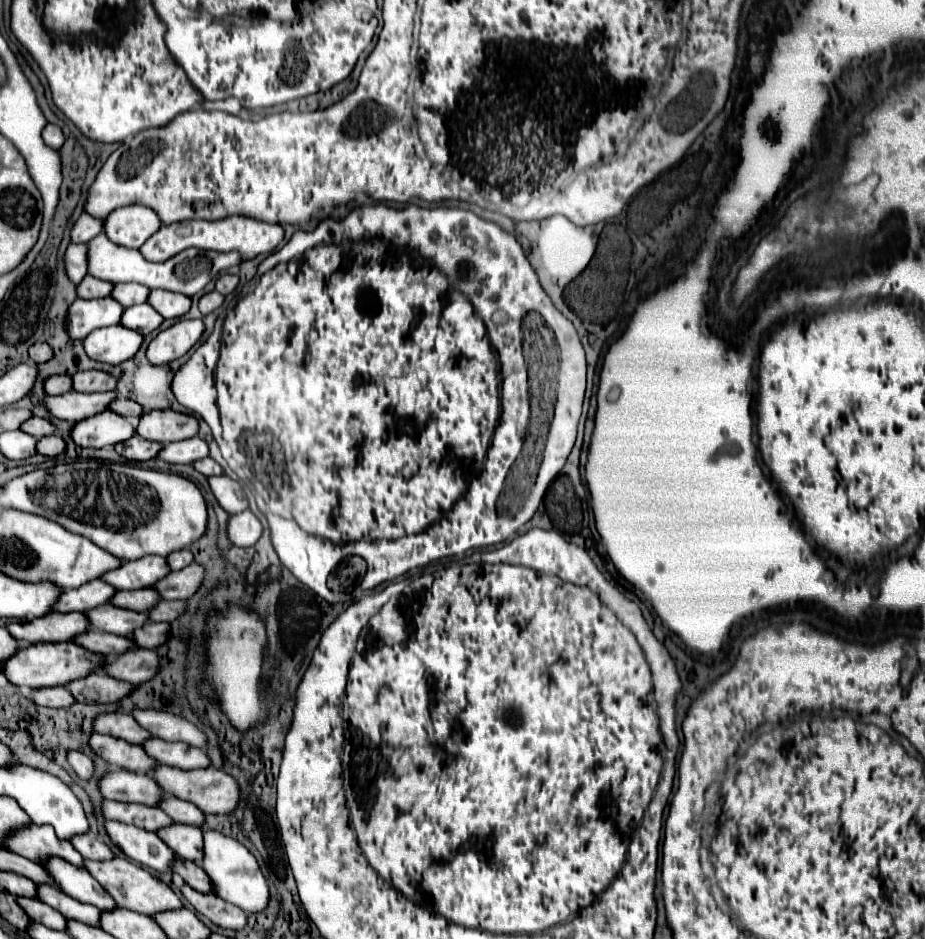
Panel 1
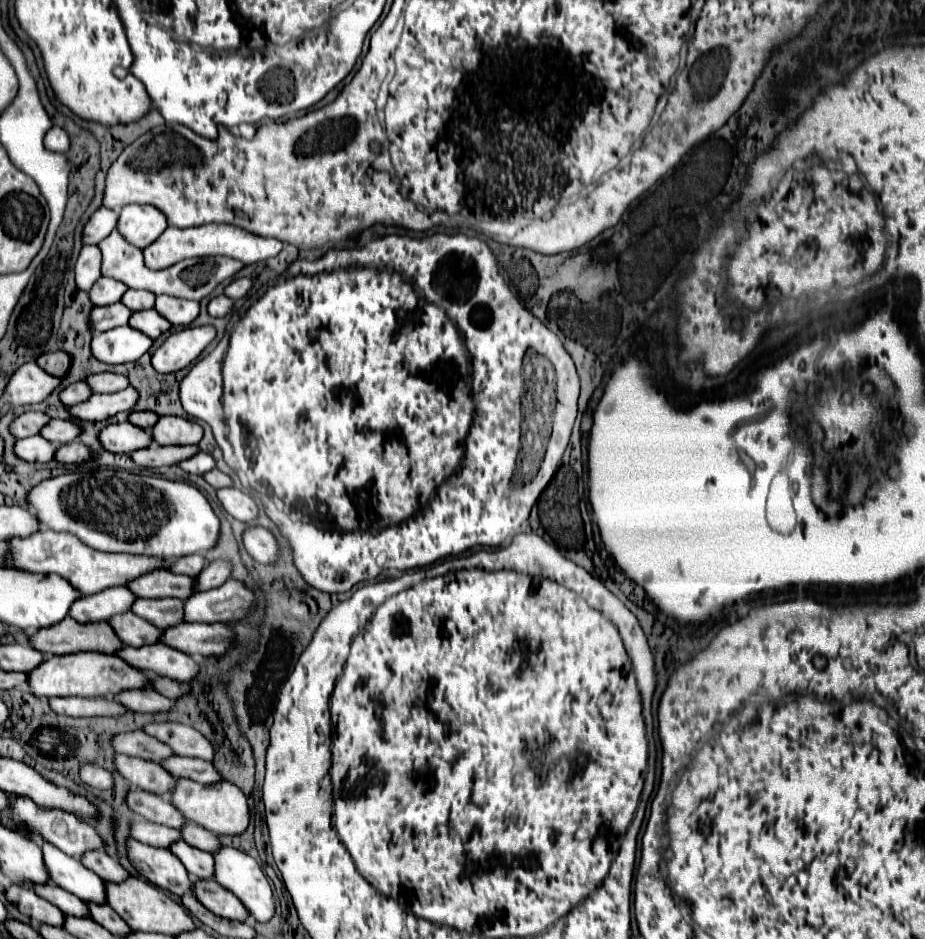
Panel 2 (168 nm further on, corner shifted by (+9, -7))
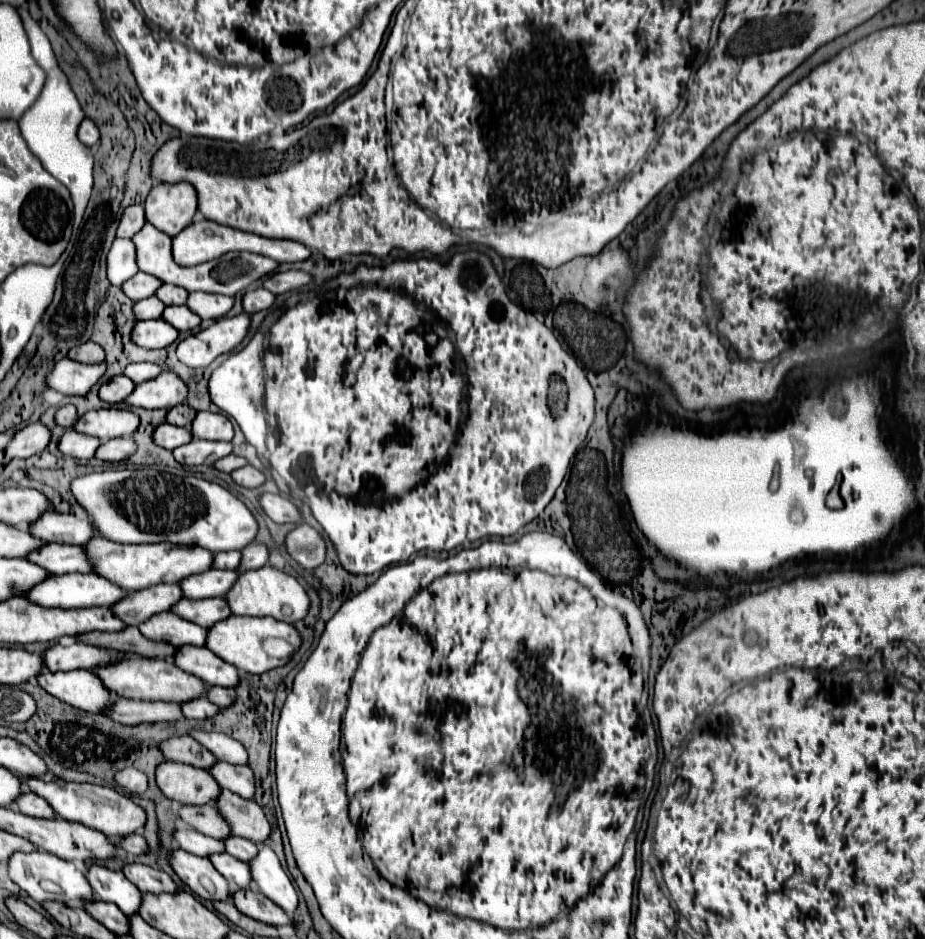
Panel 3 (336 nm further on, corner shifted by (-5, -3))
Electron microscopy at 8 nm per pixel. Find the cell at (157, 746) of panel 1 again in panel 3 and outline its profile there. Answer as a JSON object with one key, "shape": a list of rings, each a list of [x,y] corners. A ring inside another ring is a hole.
{"shape":[[[220,761],[210,769],[210,773],[222,789],[228,789],[240,795],[242,799],[254,799],[254,773],[250,779],[248,765],[230,765],[230,763]]]}

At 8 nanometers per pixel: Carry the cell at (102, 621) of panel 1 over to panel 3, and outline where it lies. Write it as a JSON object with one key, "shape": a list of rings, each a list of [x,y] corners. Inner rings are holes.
{"shape":[[[170,611],[150,617],[138,629],[144,637],[148,637],[152,641],[164,641],[174,647],[182,647],[182,645],[204,647],[206,635],[208,635],[208,629],[204,629],[192,621],[186,621]]]}

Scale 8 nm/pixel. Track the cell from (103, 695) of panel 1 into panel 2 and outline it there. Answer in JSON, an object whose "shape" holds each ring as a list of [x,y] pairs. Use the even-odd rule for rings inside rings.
{"shape":[[[140,689],[140,691],[122,691],[114,697],[122,707],[128,711],[140,711],[140,713],[156,713],[166,711],[174,705],[172,699],[166,699],[164,695],[156,693],[154,689]]]}

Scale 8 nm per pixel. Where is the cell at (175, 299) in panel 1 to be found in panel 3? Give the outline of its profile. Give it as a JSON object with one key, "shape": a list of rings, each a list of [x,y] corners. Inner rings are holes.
{"shape":[[[190,293],[186,305],[200,315],[202,319],[220,319],[224,317],[232,305],[234,305],[234,297],[226,297],[226,295],[212,295],[212,293]]]}

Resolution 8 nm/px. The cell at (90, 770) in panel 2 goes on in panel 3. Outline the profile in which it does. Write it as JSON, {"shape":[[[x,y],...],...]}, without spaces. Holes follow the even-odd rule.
{"shape":[[[128,767],[124,771],[118,771],[116,783],[122,785],[126,791],[138,793],[138,795],[142,795],[148,789],[148,777],[142,771],[134,769],[134,767]]]}

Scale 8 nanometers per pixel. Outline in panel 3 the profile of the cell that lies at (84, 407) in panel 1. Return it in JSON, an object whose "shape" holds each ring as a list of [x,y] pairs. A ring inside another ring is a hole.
{"shape":[[[162,371],[156,379],[140,383],[126,401],[144,409],[172,409],[186,403],[186,399],[188,385],[174,371]]]}

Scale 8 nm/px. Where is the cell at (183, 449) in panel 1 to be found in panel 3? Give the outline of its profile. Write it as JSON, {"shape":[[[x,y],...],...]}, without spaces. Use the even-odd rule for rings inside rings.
{"shape":[[[228,455],[228,457],[218,459],[218,461],[214,463],[214,467],[216,467],[218,471],[226,471],[226,473],[232,473],[234,469],[240,469],[240,467],[244,467],[244,465],[248,465],[248,461],[246,461],[244,457],[238,457],[238,455]]]}

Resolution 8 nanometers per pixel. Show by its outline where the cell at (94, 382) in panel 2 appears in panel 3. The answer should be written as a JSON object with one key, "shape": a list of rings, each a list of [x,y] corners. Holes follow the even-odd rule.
{"shape":[[[134,363],[134,365],[128,365],[124,373],[130,379],[134,379],[134,383],[144,383],[158,377],[162,373],[162,367],[158,363]]]}

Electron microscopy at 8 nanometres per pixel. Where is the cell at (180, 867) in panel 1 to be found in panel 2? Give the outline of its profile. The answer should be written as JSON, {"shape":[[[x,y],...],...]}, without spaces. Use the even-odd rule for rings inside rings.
{"shape":[[[198,879],[194,883],[194,895],[196,899],[212,913],[226,917],[226,919],[238,919],[244,921],[248,917],[248,911],[240,903],[238,897],[234,897],[230,891],[226,891],[222,885],[218,885],[214,879],[202,881]]]}

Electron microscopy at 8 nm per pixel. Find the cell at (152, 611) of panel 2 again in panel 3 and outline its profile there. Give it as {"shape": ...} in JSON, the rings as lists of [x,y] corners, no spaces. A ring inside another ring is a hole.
{"shape":[[[224,597],[218,599],[182,599],[172,609],[176,615],[210,629],[214,623],[232,615]]]}

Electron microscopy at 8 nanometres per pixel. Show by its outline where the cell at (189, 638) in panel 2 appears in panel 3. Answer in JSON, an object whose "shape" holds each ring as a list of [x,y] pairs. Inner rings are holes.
{"shape":[[[228,617],[220,623],[216,623],[214,627],[208,629],[208,641],[206,641],[206,647],[218,655],[220,659],[224,659],[226,663],[238,667],[240,671],[244,673],[252,673],[252,675],[262,675],[270,669],[276,669],[276,667],[282,667],[286,665],[288,661],[286,659],[280,659],[280,657],[272,657],[264,651],[262,643],[268,639],[268,637],[274,637],[274,639],[284,639],[286,643],[290,643],[294,649],[298,649],[302,645],[302,637],[298,633],[298,629],[290,623],[284,623],[284,621],[278,621],[278,619],[272,619],[272,617]]]}

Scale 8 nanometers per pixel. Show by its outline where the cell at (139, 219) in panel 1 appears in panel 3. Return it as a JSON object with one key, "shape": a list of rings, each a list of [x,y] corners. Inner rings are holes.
{"shape":[[[186,181],[154,185],[146,199],[146,219],[156,229],[174,237],[192,223],[198,211],[196,199],[194,185]]]}

